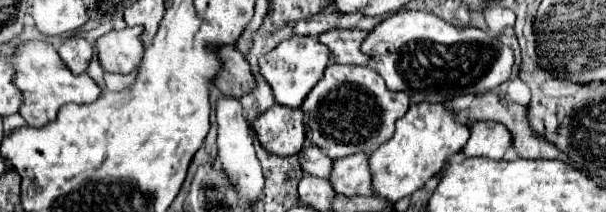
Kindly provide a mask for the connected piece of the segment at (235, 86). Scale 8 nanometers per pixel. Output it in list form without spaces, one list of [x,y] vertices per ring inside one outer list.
[[[222,47],[218,53],[222,57],[224,69],[222,75],[218,75],[216,79],[216,87],[220,87],[220,91],[226,97],[234,97],[234,99],[252,93],[256,87],[256,79],[252,75],[246,57],[236,47]]]

